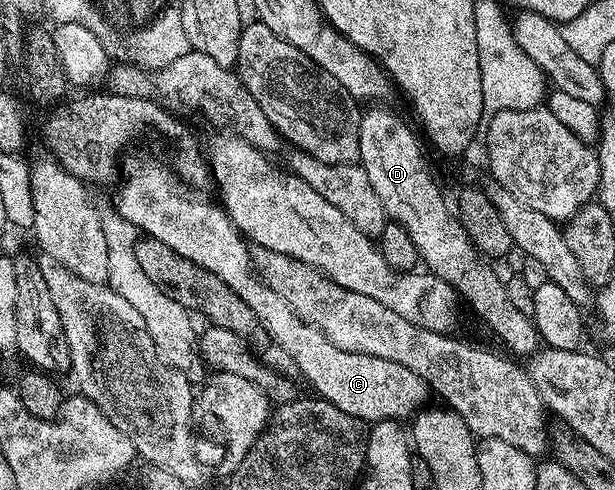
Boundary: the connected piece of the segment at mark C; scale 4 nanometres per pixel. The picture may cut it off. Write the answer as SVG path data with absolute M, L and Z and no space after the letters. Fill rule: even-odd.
M143 160L136 166L132 176L120 186L117 210L121 218L131 220L140 233L146 234L152 240L165 242L165 246L169 246L169 250L177 250L181 258L189 258L197 266L208 268L213 274L217 274L217 278L221 278L221 282L225 282L225 286L229 286L229 290L237 293L257 314L262 331L264 333L267 331L271 335L268 336L270 343L281 346L281 350L285 350L285 354L293 358L298 375L300 377L303 375L327 399L324 401L330 407L337 407L364 422L390 419L402 421L403 416L409 415L410 417L418 413L428 403L428 382L413 370L409 370L409 366L401 366L397 362L391 362L389 358L341 350L333 346L333 342L329 342L329 338L325 338L321 330L317 330L312 324L307 324L302 320L291 309L289 302L285 302L249 267L249 252L247 256L247 248L242 244L244 241L241 239L241 234L232 224L224 209L218 203L210 204L209 201L202 200L199 196L191 196L190 191L192 192L192 189L180 179L174 167L166 168L157 160Z

